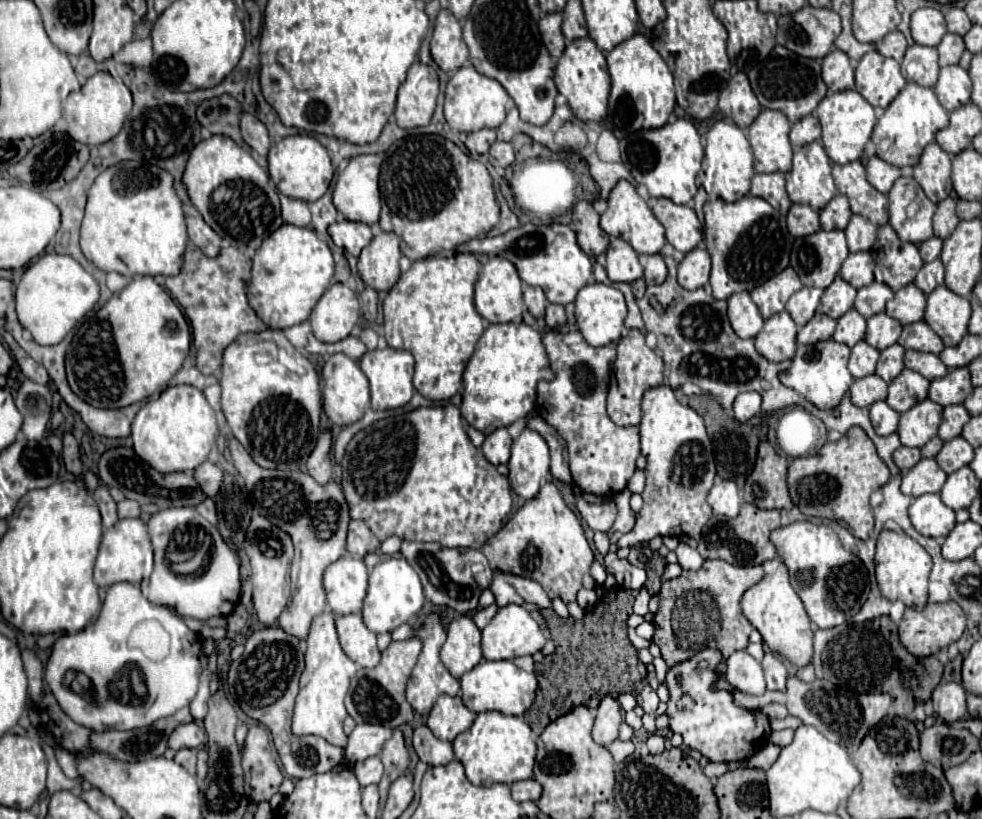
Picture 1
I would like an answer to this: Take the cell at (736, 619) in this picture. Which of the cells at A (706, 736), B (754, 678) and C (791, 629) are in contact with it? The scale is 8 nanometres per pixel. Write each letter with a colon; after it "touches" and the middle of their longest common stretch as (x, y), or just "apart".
A: touches (697, 653)
B: touches (732, 653)
C: touches (740, 602)

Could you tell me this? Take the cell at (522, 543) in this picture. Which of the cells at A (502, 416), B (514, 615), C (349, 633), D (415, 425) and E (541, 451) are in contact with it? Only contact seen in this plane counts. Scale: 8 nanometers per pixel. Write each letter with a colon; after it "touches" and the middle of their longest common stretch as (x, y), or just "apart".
A: apart
B: apart
C: apart
D: touches (498, 531)
E: touches (537, 492)

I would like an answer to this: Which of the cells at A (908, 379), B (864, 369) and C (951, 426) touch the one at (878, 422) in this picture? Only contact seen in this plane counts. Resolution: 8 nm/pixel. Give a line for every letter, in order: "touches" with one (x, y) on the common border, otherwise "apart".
A: touches (891, 407)
B: apart
C: apart

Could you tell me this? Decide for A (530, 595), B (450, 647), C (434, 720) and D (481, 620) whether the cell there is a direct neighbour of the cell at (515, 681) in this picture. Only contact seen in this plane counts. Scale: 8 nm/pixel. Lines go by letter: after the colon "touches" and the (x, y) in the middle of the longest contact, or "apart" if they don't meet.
A: apart
B: touches (469, 670)
C: touches (466, 705)
D: apart

